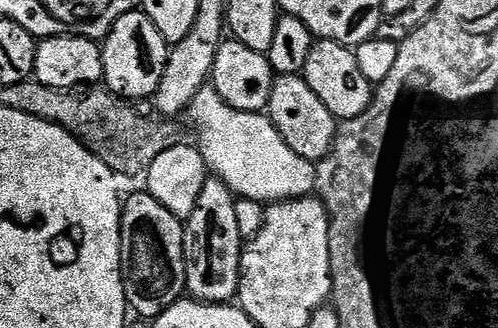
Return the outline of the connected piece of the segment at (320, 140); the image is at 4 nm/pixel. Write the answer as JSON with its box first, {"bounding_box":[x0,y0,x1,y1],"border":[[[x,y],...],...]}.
{"bounding_box":[267,74,338,163],"border":[[[283,74],[273,79],[271,100],[267,107],[267,117],[275,124],[279,136],[303,160],[318,163],[329,155],[333,149],[333,141],[337,139],[338,119],[327,112],[327,104],[311,92],[301,74]]]}

